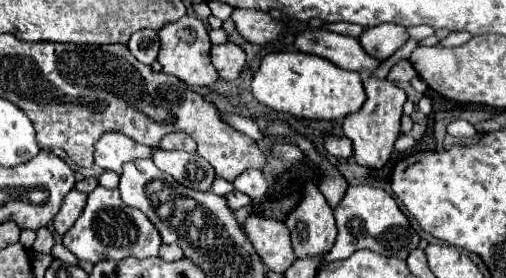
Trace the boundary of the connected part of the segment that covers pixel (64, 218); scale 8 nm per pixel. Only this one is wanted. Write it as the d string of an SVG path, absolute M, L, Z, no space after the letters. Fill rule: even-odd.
M72 189L66 195L66 199L64 199L64 203L62 203L60 211L58 211L58 215L54 217L54 229L56 229L58 235L64 235L74 225L74 221L84 211L84 205L86 205L86 193L80 193L80 191Z

